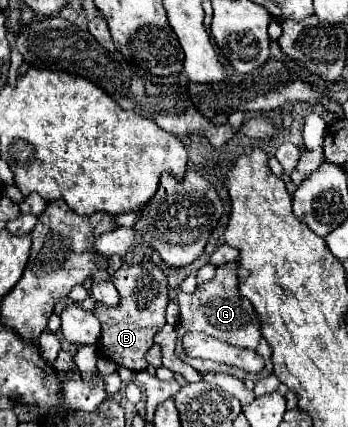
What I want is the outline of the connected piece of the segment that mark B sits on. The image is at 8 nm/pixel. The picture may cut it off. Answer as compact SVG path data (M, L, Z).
M144 259L140 265L122 263L122 267L112 275L112 283L122 297L120 305L104 307L98 303L94 309L94 315L102 323L100 353L132 371L144 371L148 367L146 353L154 345L154 335L166 325L166 305L170 301L166 275L150 259Z

